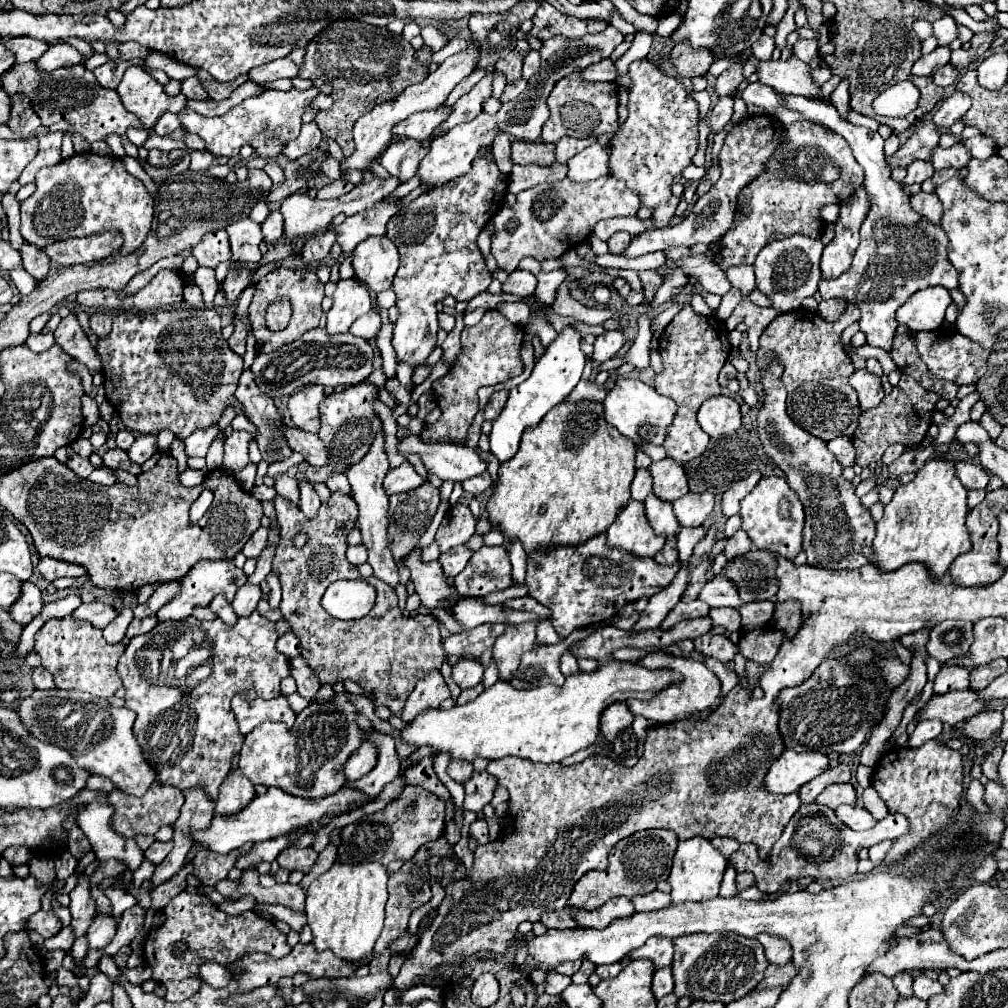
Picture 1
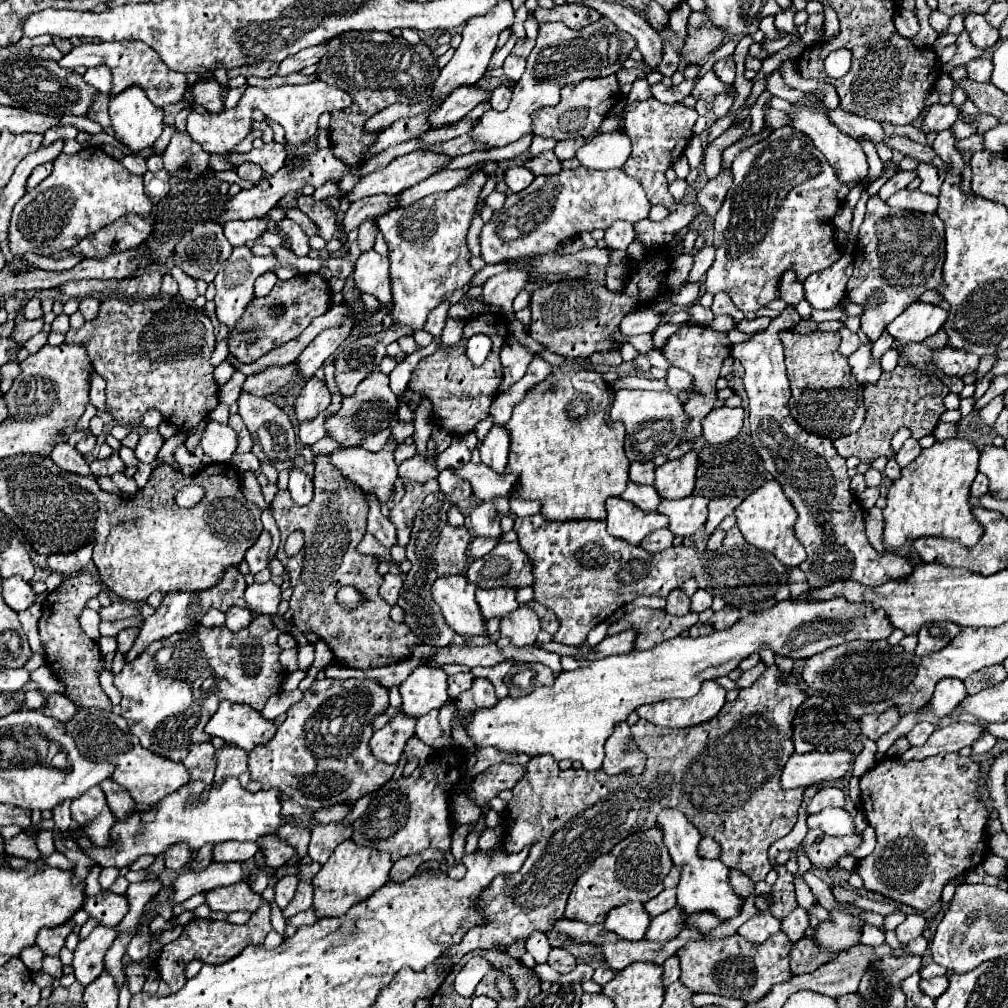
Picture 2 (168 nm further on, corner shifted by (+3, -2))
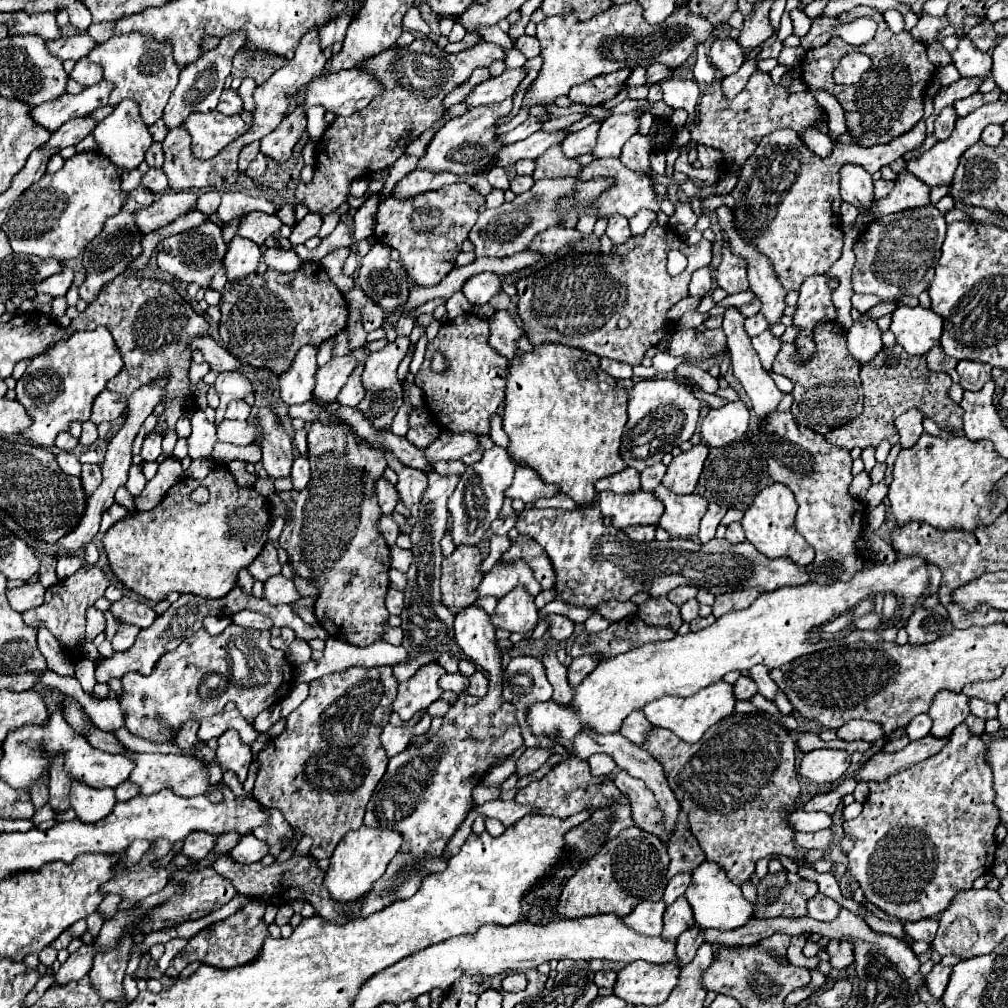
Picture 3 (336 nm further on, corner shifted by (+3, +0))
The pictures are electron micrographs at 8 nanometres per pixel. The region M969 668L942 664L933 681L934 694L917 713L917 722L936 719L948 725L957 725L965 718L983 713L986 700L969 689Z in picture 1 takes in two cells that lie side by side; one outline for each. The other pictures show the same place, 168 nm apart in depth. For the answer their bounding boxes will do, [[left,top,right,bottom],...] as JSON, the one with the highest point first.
[[933,664,969,695],[917,691,986,725]]

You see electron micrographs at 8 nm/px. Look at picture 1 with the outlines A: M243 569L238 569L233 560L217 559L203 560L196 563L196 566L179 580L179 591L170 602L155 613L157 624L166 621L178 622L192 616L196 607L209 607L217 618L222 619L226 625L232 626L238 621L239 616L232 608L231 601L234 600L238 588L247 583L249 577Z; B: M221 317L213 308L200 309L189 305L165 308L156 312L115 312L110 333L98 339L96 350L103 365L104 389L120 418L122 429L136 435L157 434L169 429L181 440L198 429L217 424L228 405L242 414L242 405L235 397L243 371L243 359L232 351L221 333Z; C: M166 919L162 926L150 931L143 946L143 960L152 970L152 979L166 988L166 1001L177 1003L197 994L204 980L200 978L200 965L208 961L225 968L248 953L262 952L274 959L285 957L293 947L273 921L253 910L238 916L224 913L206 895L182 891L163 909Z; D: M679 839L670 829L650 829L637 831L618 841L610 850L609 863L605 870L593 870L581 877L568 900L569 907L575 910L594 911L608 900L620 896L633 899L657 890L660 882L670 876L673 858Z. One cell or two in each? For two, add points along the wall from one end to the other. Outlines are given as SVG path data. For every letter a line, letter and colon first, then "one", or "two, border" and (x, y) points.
A: two, border (230, 602), (221, 594), (218, 594), (209, 603), (209, 606)
B: one
C: one
D: one

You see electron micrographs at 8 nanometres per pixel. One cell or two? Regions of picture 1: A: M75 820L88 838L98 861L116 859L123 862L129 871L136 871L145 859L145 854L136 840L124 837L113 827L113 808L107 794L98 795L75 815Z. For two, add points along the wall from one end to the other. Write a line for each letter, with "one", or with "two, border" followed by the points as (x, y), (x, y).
A: one

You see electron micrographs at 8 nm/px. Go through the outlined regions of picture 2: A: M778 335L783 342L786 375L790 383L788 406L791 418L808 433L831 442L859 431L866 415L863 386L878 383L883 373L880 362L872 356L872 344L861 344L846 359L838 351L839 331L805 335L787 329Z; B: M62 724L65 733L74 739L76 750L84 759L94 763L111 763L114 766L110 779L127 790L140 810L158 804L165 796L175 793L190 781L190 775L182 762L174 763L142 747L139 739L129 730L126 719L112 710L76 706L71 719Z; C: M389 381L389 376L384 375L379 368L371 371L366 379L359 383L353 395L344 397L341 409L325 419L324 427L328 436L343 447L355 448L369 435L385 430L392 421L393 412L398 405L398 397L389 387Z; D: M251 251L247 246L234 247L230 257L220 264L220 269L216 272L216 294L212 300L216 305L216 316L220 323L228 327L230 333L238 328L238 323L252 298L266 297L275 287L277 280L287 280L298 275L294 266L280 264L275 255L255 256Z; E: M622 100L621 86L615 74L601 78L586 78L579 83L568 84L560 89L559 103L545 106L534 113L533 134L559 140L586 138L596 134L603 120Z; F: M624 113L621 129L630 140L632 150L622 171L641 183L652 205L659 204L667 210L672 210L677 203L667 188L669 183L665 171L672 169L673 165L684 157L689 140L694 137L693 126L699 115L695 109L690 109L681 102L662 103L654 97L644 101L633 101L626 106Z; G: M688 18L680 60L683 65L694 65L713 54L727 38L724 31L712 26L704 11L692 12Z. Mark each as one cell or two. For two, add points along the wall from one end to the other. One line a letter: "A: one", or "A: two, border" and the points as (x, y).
A: two, border (848, 359), (847, 362), (851, 376), (862, 386)
B: one
C: one
D: two, border (278, 279), (270, 270), (263, 272), (252, 284), (252, 294), (254, 296)
E: one
F: one
G: one

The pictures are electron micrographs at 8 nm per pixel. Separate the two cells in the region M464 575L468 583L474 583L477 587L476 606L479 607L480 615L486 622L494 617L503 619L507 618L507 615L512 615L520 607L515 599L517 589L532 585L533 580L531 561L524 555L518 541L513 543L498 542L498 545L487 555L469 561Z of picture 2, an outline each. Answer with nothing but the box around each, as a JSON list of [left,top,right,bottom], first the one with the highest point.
[[464,541,532,589],[476,587,520,622]]

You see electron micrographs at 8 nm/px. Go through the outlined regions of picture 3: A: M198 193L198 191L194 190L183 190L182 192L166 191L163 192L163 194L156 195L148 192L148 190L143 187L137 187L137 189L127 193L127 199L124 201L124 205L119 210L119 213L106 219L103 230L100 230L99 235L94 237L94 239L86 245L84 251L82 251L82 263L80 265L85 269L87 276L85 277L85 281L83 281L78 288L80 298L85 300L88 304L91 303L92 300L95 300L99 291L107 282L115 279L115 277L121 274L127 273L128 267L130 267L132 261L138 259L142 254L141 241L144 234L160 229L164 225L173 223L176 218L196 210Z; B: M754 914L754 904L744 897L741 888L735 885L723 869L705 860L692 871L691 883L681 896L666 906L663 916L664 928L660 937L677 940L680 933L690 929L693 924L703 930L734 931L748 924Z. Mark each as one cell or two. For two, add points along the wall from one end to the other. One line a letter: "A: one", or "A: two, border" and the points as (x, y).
A: two, border (157, 195), (152, 203), (134, 215), (135, 224), (143, 234)
B: two, border (684, 895), (692, 910), (695, 923)

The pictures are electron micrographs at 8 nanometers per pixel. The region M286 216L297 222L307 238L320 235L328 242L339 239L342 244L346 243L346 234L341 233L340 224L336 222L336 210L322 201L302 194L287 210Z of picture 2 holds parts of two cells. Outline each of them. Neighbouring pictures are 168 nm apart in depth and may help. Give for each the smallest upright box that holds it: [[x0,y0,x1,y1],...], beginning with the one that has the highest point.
[[295,194,346,244],[286,205,320,238]]

